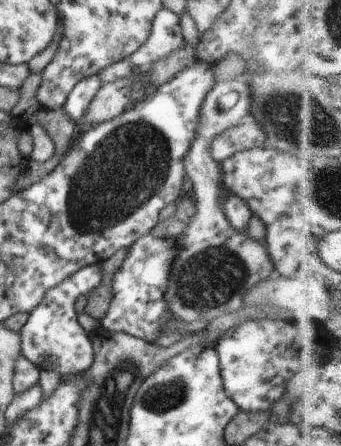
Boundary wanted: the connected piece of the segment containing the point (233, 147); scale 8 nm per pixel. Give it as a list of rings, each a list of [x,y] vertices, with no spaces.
[[[246,115],[236,126],[214,137],[211,155],[220,164],[235,152],[266,145],[265,134],[256,121]]]

